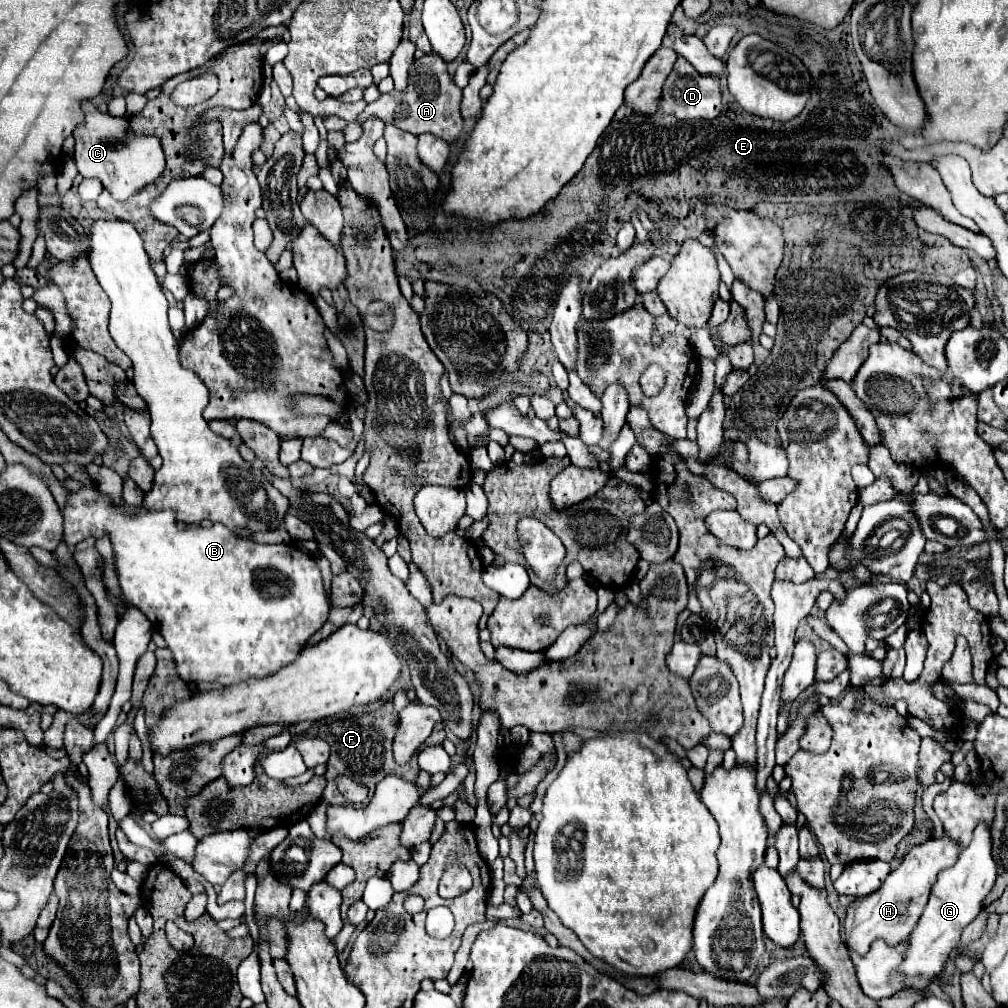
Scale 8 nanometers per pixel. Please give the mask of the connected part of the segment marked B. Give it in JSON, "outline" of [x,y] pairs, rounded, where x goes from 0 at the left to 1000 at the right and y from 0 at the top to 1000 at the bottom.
{"outline":[[[96,485],[70,489],[64,503],[66,541],[84,533],[108,531],[114,547],[118,582],[126,596],[138,602],[172,646],[176,668],[186,678],[205,676],[231,680],[249,672],[261,674],[293,656],[305,634],[324,616],[326,600],[322,596],[318,566],[314,555],[293,541],[257,541],[235,533],[219,519],[207,525],[176,525],[172,507],[152,507],[142,513],[126,513],[110,501]]]}

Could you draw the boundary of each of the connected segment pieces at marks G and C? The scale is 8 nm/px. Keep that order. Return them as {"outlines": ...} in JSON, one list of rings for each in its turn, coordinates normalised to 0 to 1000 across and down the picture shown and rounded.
{"outlines":[[[[973,814],[965,824],[963,836],[953,844],[949,856],[930,868],[930,876],[924,882],[922,896],[898,941],[898,951],[894,957],[894,963],[900,967],[898,979],[918,981],[922,973],[926,973],[936,963],[941,945],[951,938],[953,924],[973,906],[975,894],[987,878],[987,872],[989,860],[983,848],[983,820]]],[[[82,100],[80,104],[88,104],[84,112],[84,122],[76,124],[72,130],[74,136],[74,162],[82,176],[100,178],[102,186],[110,189],[110,193],[118,199],[128,197],[134,189],[150,182],[164,168],[164,154],[158,138],[148,134],[130,134],[124,142],[118,136],[126,136],[126,116],[110,116],[106,112],[96,110],[90,100]]]]}

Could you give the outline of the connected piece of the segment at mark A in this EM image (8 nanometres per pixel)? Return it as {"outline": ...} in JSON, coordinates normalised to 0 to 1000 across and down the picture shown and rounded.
{"outline":[[[434,53],[420,55],[418,59],[412,59],[406,74],[406,86],[404,90],[388,90],[376,96],[376,100],[366,102],[362,110],[352,118],[352,122],[362,122],[364,118],[374,116],[380,122],[388,122],[400,130],[406,130],[410,134],[428,132],[436,138],[441,138],[443,142],[451,142],[459,136],[459,116],[457,116],[457,88],[447,80],[443,72],[443,63]]]}

